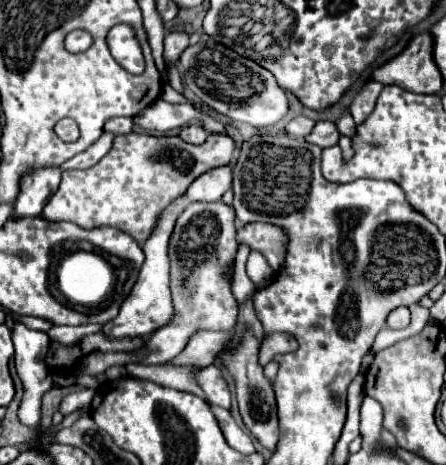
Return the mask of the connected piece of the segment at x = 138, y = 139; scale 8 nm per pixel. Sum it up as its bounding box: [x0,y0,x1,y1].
[40,134,234,244]

